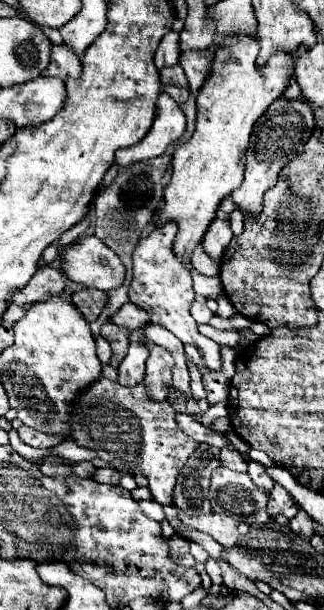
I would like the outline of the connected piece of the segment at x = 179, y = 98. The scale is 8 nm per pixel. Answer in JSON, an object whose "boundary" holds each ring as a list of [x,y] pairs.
{"boundary":[[[164,85],[162,91],[166,91],[178,105],[182,105],[188,99],[188,89],[180,89],[180,87],[172,87],[172,85]]]}

